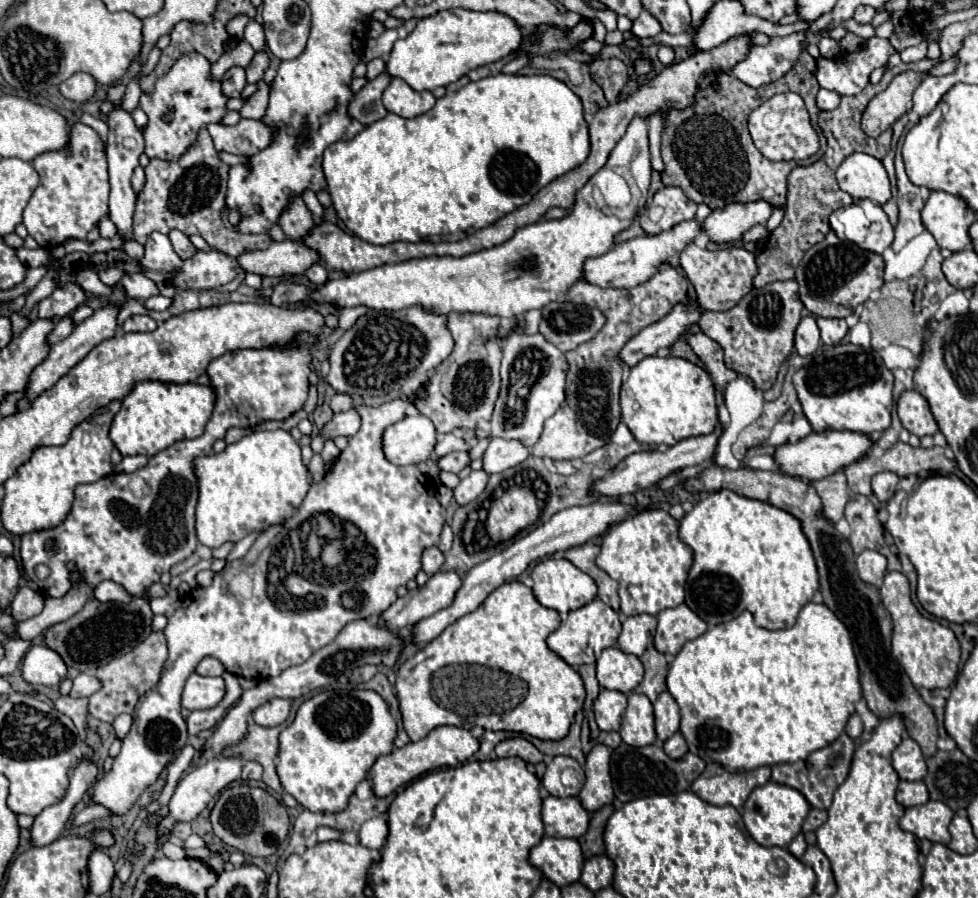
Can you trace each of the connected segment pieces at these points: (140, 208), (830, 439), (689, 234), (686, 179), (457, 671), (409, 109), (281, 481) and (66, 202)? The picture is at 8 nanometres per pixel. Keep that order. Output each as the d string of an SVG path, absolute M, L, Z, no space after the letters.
M206 128L198 132L196 142L174 162L152 158L144 168L146 182L136 200L136 210L132 216L134 240L144 244L152 232L170 232L172 228L184 234L200 234L211 248L220 248L230 256L240 256L244 252L264 250L270 246L268 234L240 234L230 230L222 218L224 192L228 182L228 166L218 158L212 138Z
M826 430L826 432L812 432L806 438L798 440L796 444L782 444L776 448L774 452L774 460L780 468L782 474L794 476L794 478L806 478L808 482L826 478L846 466L850 466L852 462L858 462L862 454L866 454L872 446L872 440L866 434L858 434L858 432L836 432L836 430Z
M684 220L666 232L660 232L654 236L640 236L640 238L632 238L628 242L616 244L604 256L598 256L596 260L588 260L588 264L584 266L584 280L598 284L602 288L634 288L638 284L644 284L646 280L650 280L658 272L658 268L666 260L678 256L702 232L704 230L702 230L700 222Z
M804 50L798 62L778 80L764 84L760 88L752 88L730 72L712 72L706 74L700 82L700 88L694 96L694 102L684 110L670 110L664 122L662 132L662 160L664 160L664 186L678 186L682 192L696 202L708 204L712 210L722 208L726 202L752 202L752 200L768 200L772 206L786 204L786 180L792 168L806 166L818 160L818 156L810 156L806 160L782 160L772 162L754 146L752 136L748 132L748 116L754 106L760 106L768 98L778 92L796 92L806 102L810 112L812 126L820 114L816 106L816 94L820 90L818 80L814 76L816 60Z
M512 580L512 582L506 582L502 584L500 588L496 588L474 612L458 618L454 624L450 624L438 638L434 638L430 644L426 644L426 648L422 648L414 658L410 658L408 662L404 662L398 670L398 678L396 678L396 692L398 692L398 700L400 700L400 712L402 712L402 720L404 720L404 730L408 732L410 740L412 742L418 742L422 740L430 730L438 728L438 726L444 726L444 724L450 724L450 726L460 726L460 728L466 728L466 730L472 730L474 726L480 726L484 730L508 730L508 732L518 732L518 734L530 734L530 736L536 736L540 740L560 740L568 734L568 728L574 720L574 714L582 708L584 704L584 698L586 698L586 692L584 692L584 682L580 678L580 674L564 664L564 660L560 660L560 656L556 656L548 646L546 646L546 638L548 634L552 634L556 628L560 626L560 620L558 620L558 612L556 610L550 610L550 608L544 608L536 598L534 598L534 592L524 586L522 582L518 580Z
M392 78L388 88L384 90L382 102L392 114L398 114L402 118L416 118L428 112L434 106L436 98L428 90L416 92L402 78Z
M256 430L218 454L194 458L198 478L196 534L210 548L226 540L238 542L260 524L282 524L294 516L310 488L310 472L302 464L300 446L286 430Z
M78 122L70 130L70 146L64 152L46 152L32 160L40 174L40 184L34 190L22 224L40 248L56 248L66 240L84 240L86 234L108 216L108 170L104 144L98 134Z

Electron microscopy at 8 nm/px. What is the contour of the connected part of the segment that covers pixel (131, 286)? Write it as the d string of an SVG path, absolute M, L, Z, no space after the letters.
M126 274L120 282L126 288L126 294L130 298L136 298L136 300L146 300L150 296L160 294L158 286L150 278L146 278L142 274Z

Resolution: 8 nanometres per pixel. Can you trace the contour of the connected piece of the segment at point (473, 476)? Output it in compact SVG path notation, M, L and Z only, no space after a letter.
M474 470L470 472L470 476L466 476L458 488L454 490L454 498L460 506L470 504L472 500L476 500L476 496L480 496L480 492L486 488L488 484L488 474L484 470Z

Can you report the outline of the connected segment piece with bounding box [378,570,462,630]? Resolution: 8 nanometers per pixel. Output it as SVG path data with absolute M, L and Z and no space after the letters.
M456 570L436 572L424 586L410 590L404 598L398 598L388 608L388 612L380 614L378 624L390 630L400 630L416 624L422 618L428 618L442 608L448 608L454 602L460 586L462 576Z

